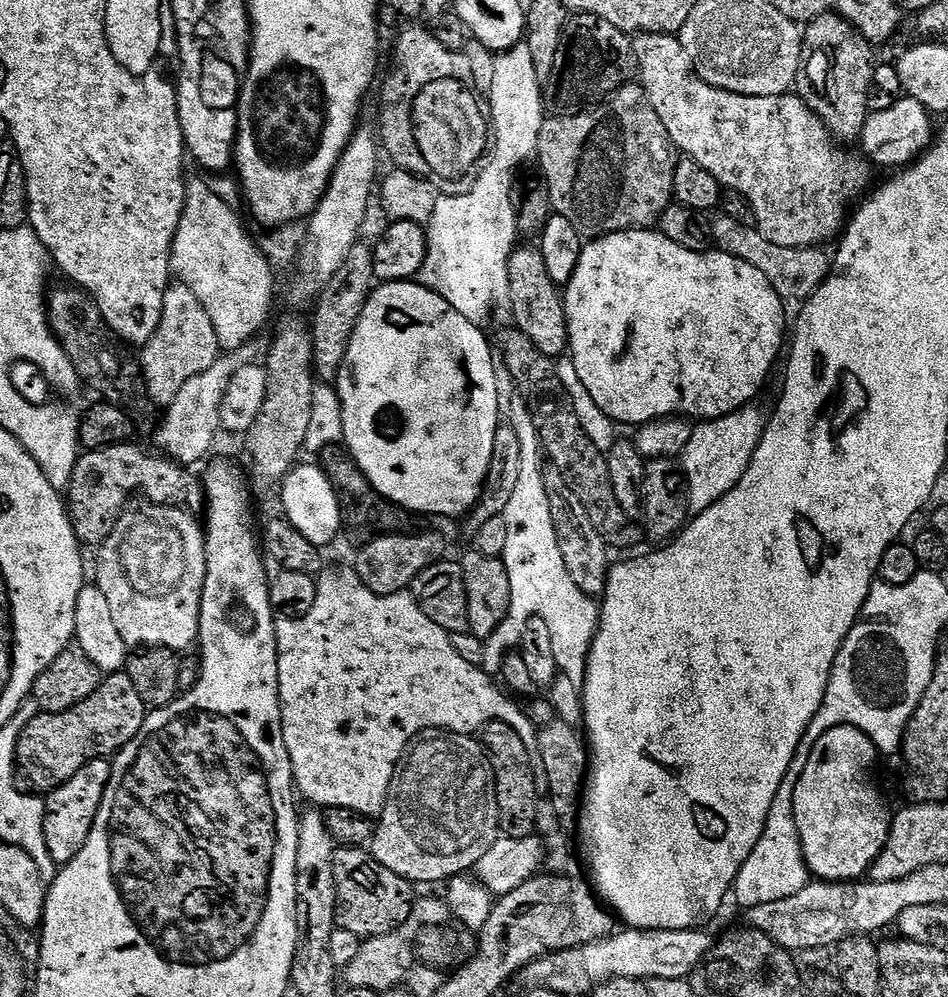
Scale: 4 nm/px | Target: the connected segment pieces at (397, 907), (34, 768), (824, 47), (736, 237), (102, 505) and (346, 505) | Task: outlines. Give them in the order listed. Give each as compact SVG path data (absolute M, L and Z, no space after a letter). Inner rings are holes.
M337 847L334 854L334 882L336 883L336 923L361 938L381 936L392 932L406 918L410 918L414 903L414 886L406 878L386 870L364 848Z
M121 670L105 675L98 690L94 690L90 698L78 702L78 706L65 712L40 712L21 727L25 727L24 729L19 729L16 737L16 766L19 775L28 779L29 789L40 794L50 793L74 778L74 774L78 774L78 770L82 770L82 766L86 766L91 760L103 760L125 748L134 738L134 734L142 730L145 715L144 702L126 672Z
M835 14L820 16L817 20L811 21L803 29L802 35L804 45L802 46L800 70L802 80L805 80L804 88L812 95L806 100L808 109L826 125L837 141L859 141L860 133L870 113L868 91L872 88L872 73L874 71L873 45L869 44L867 38L856 31L856 27L851 22Z
M720 214L716 221L711 221L712 242L715 251L725 252L734 258L742 258L742 262L750 262L754 270L762 270L774 286L774 290L781 300L791 302L803 302L809 300L818 286L827 278L830 271L829 253L824 253L823 247L814 248L787 248L786 246L774 246L774 242L766 242L766 238L756 227L734 222L734 218Z
M129 442L93 448L78 457L74 474L66 489L66 507L72 529L81 545L104 544L106 538L110 538L116 523L120 521L121 512L133 499L131 496L143 488L143 499L149 504L183 506L193 514L199 513L199 508L201 511L205 507L206 497L201 481L197 477L195 480L185 465L169 460L163 454L155 455L143 452L136 442Z
M343 447L328 448L319 453L318 464L328 476L330 486L340 504L343 516L343 527L349 532L357 532L363 538L377 536L394 536L408 534L413 531L413 517L398 504L393 504L379 492L364 476L364 472L357 466L356 461ZM412 519L412 520L411 520Z

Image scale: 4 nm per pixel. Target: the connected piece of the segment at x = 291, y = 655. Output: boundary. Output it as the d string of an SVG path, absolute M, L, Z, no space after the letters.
M355 567L330 568L320 572L318 576L316 597L314 598L314 606L310 606L310 614L297 620L280 618L276 621L276 657L278 658L278 694L280 695L280 709L282 710L282 734L292 763L292 779L299 795L301 792L306 799L321 804L321 806L316 806L324 810L345 808L346 810L354 810L363 816L375 817L378 806L383 806L386 802L390 782L394 778L406 749L417 737L424 734L419 734L419 732L424 732L427 728L436 728L432 730L443 730L445 733L476 734L491 720L497 720L498 722L506 722L506 726L510 726L510 730L514 730L514 734L518 734L518 738L526 741L533 739L534 727L532 728L531 722L528 721L527 714L516 705L519 703L505 695L499 687L496 689L492 685L491 678L483 672L485 670L483 667L466 662L466 658L458 655L458 650L454 650L449 633L444 632L442 626L430 622L430 618L426 618L426 614L422 614L422 610L418 606L418 602L412 597L411 591L405 590L389 596L379 596L360 581Z

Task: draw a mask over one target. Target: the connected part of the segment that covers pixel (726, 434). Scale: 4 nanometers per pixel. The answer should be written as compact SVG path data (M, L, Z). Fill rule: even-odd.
M749 406L739 408L729 416L695 425L686 451L689 513L704 512L730 490L734 490L734 486L750 466L754 450L764 433L765 423L765 413L760 413L756 406Z

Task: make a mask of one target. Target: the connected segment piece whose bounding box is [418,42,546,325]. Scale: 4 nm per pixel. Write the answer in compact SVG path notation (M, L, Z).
M521 42L509 52L499 53L494 60L494 82L492 83L492 91L487 93L486 104L492 107L490 110L490 132L494 137L494 143L490 148L490 159L480 168L480 176L474 182L473 188L468 193L458 194L457 196L441 195L437 199L434 206L433 216L426 223L426 231L428 233L428 253L424 259L424 265L421 266L418 273L419 283L425 284L432 292L437 292L442 298L446 298L446 302L450 302L450 306L454 306L454 310L458 310L458 314L465 316L471 324L483 325L484 320L488 320L492 316L492 311L495 308L505 307L508 304L508 287L510 280L508 278L508 259L512 257L512 249L517 247L518 233L516 230L516 211L512 205L514 193L512 193L512 179L516 176L516 167L519 164L524 164L528 159L533 159L536 156L536 147L538 146L538 138L540 131L546 119L546 109L544 107L544 98L542 95L542 82L535 73L534 62L530 58L530 50L527 43Z

